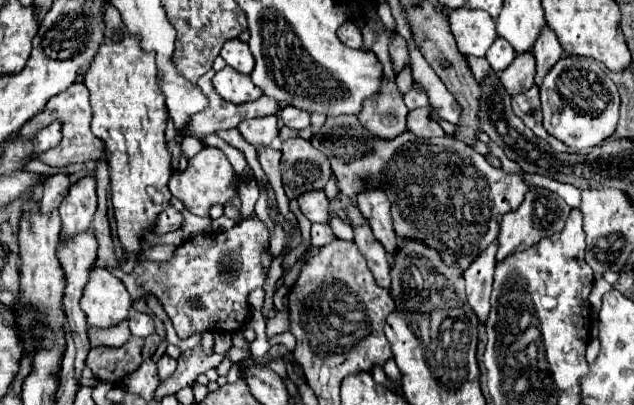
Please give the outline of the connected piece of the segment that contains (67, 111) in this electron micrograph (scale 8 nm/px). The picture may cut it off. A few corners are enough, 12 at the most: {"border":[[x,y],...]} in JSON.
{"border":[[83,82],[53,96],[19,134],[31,138],[63,120],[53,166],[99,160],[103,142],[91,132],[89,92]]}

